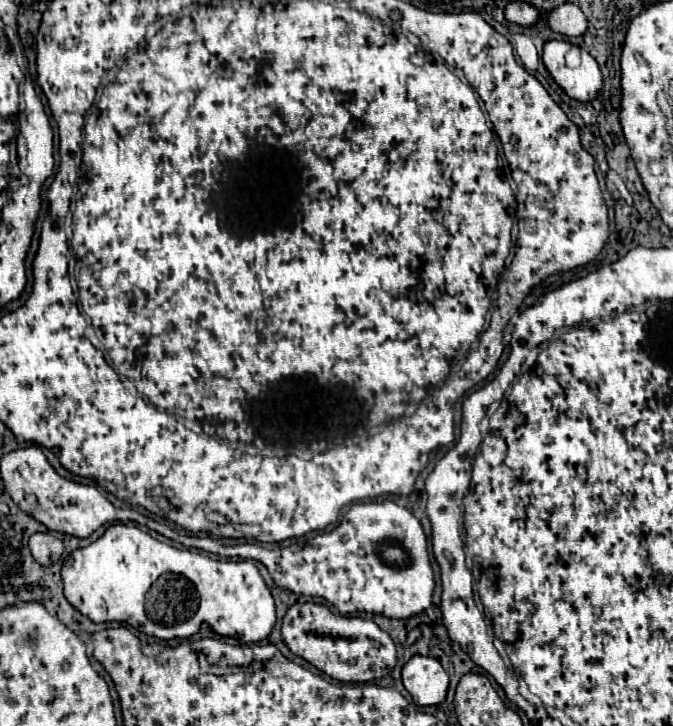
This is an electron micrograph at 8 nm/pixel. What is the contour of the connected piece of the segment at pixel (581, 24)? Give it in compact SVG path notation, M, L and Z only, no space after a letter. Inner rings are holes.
M562 4L554 8L548 12L546 22L554 32L560 32L564 36L580 36L588 28L588 20L576 4Z

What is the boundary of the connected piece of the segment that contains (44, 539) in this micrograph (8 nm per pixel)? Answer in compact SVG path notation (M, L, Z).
M32 534L30 536L30 552L43 566L49 566L60 559L64 552L62 540L52 534Z

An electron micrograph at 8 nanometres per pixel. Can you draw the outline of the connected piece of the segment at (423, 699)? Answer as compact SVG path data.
M416 654L402 668L402 684L410 692L414 704L432 706L444 702L448 674L436 658Z

